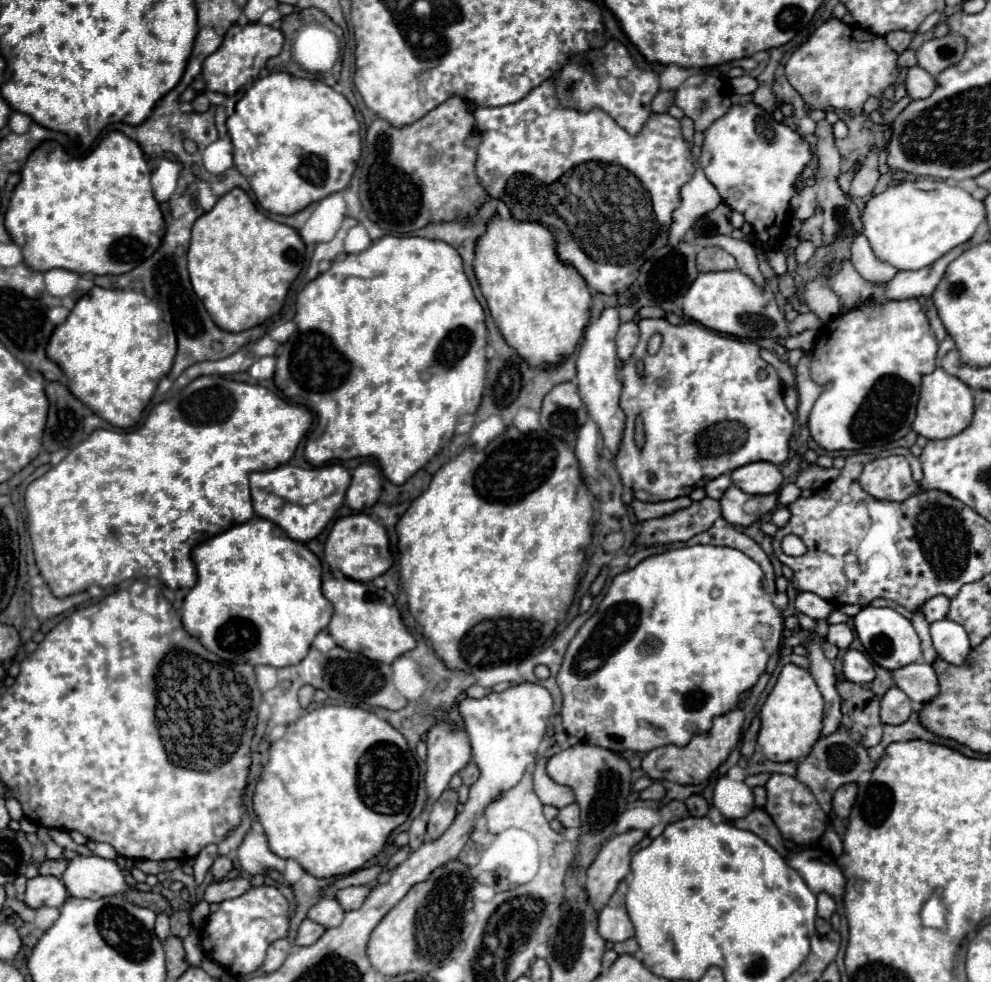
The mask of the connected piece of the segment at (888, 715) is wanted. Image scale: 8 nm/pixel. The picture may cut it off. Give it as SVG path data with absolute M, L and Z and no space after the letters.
M892 686L880 700L880 720L882 724L904 724L912 714L910 698L896 686Z

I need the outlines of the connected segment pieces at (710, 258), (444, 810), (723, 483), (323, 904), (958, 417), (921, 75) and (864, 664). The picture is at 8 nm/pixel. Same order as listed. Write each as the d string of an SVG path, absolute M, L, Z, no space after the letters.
M700 248L696 256L696 264L700 272L718 272L718 270L734 270L736 258L722 248Z
M446 788L430 810L428 836L426 836L428 840L436 840L446 832L446 828L452 824L452 820L456 816L456 808L458 808L458 794L456 794L456 790Z
M724 474L724 476L718 476L716 480L706 482L704 490L706 490L706 496L718 500L718 498L722 498L722 494L726 492L726 488L730 488L730 486L732 486L732 480L730 480L728 474Z
M332 896L320 898L310 910L308 910L308 918L312 922L322 924L324 928L334 928L344 920L344 910L340 908L338 900Z
M936 368L932 374L926 374L922 378L918 414L916 414L916 420L912 424L912 430L916 430L920 436L924 436L928 440L950 438L950 436L960 434L972 422L972 414L974 414L972 388L968 388L956 376L946 374L942 368Z
M912 66L912 68L908 68L904 86L906 86L906 92L910 98L928 98L932 94L932 90L936 88L936 80L932 74L924 72L924 68Z
M846 650L846 654L844 654L844 674L854 684L868 684L876 678L874 664L858 650Z

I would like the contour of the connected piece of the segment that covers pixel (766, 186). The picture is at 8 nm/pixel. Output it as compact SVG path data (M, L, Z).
M754 102L734 104L704 136L698 164L708 180L718 188L732 210L744 214L754 234L760 238L760 244L766 248L778 246L788 218L788 204L794 194L794 180L812 160L808 142L786 124L776 122Z

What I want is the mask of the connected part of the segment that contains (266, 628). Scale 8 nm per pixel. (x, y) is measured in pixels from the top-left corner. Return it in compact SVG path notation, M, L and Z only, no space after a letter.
M252 518L220 536L212 536L192 550L198 582L186 594L182 606L184 630L196 636L204 648L216 652L228 662L292 666L304 660L314 636L324 630L332 618L332 604L322 594L320 560L304 546L289 538L284 531L264 518Z

